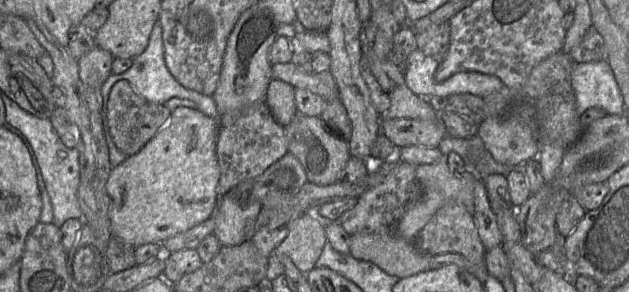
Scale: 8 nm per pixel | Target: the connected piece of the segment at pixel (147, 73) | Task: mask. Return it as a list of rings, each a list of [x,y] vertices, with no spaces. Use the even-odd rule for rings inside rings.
[[[157,20],[157,22],[153,26],[149,38],[149,43],[145,51],[133,59],[133,64],[127,71],[121,74],[112,73],[103,83],[103,85],[99,88],[103,99],[102,111],[100,112],[100,114],[102,115],[104,136],[108,146],[110,163],[112,165],[112,168],[118,166],[126,158],[126,156],[121,151],[118,151],[115,148],[115,145],[109,136],[109,128],[107,121],[107,101],[109,98],[110,91],[112,87],[121,80],[129,82],[132,90],[136,94],[140,95],[141,97],[143,97],[151,103],[164,105],[164,103],[171,98],[188,99],[196,103],[199,111],[215,120],[218,120],[219,122],[219,112],[217,110],[213,98],[211,96],[207,96],[194,90],[185,88],[173,77],[173,75],[168,70],[164,58],[162,26],[160,21]]]

